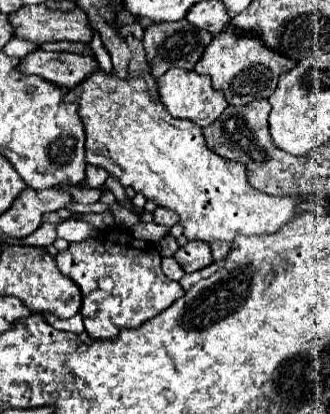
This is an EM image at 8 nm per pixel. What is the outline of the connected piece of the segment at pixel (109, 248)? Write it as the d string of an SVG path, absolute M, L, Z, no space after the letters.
M129 230L119 232L117 238L97 234L83 242L71 242L55 260L59 270L81 288L85 330L99 340L113 338L119 328L137 328L145 324L183 296L181 284L163 274L159 248L133 238Z

